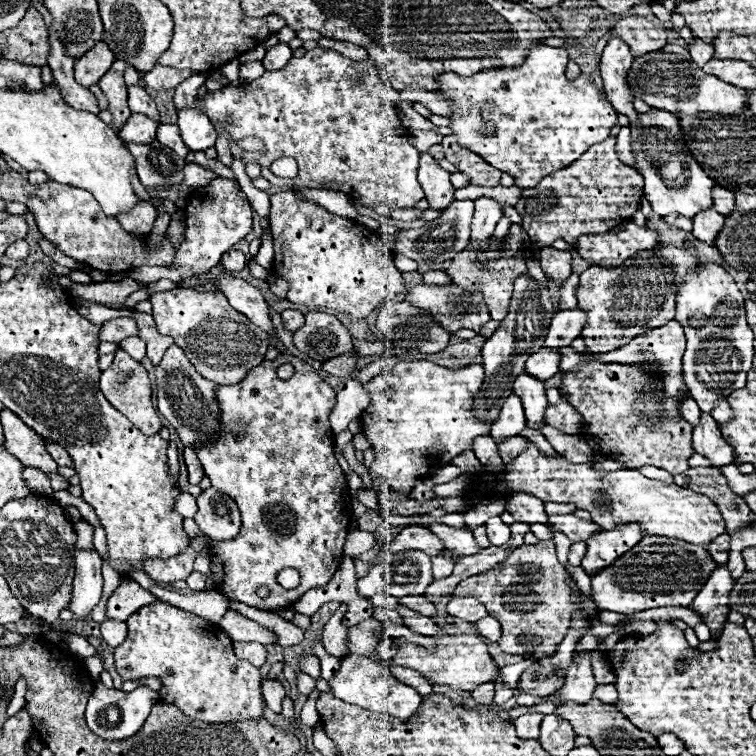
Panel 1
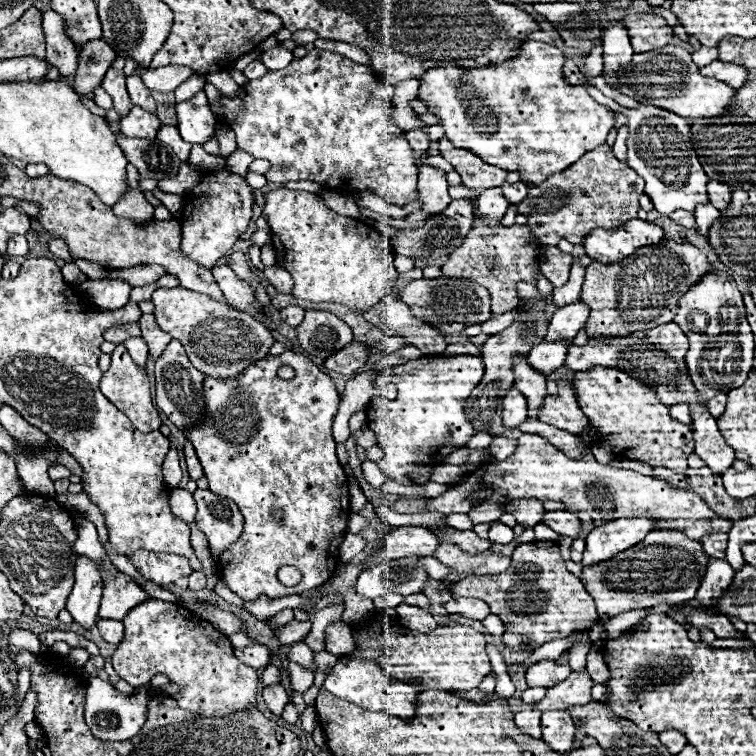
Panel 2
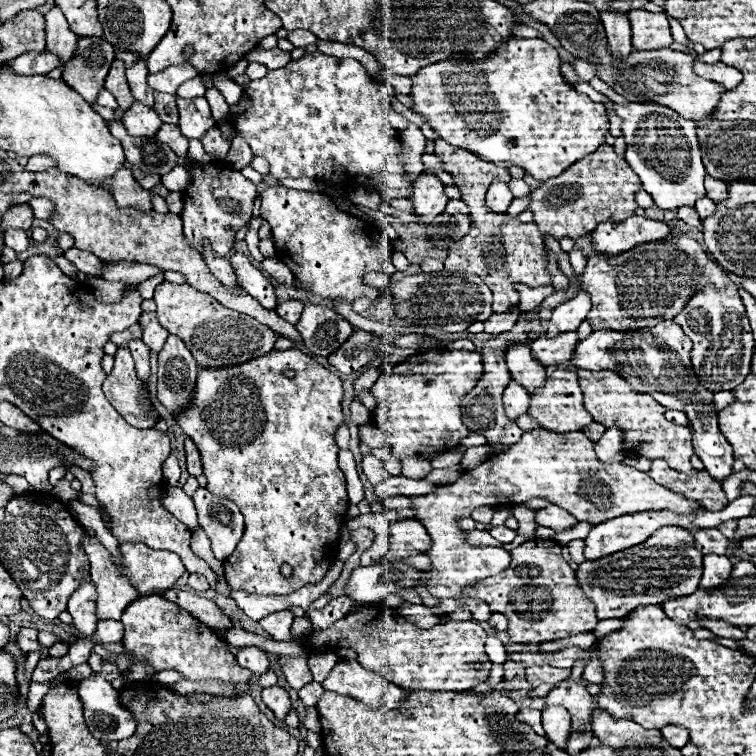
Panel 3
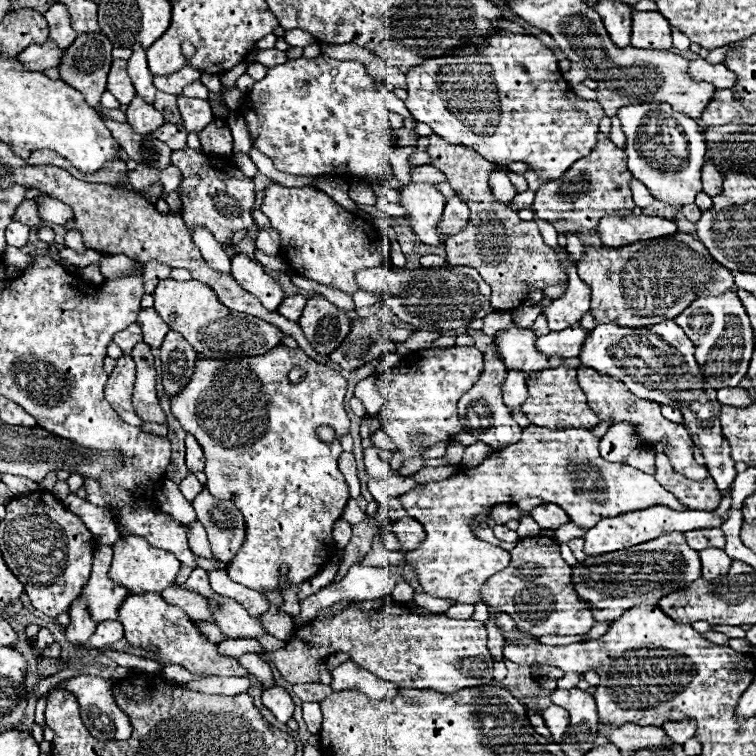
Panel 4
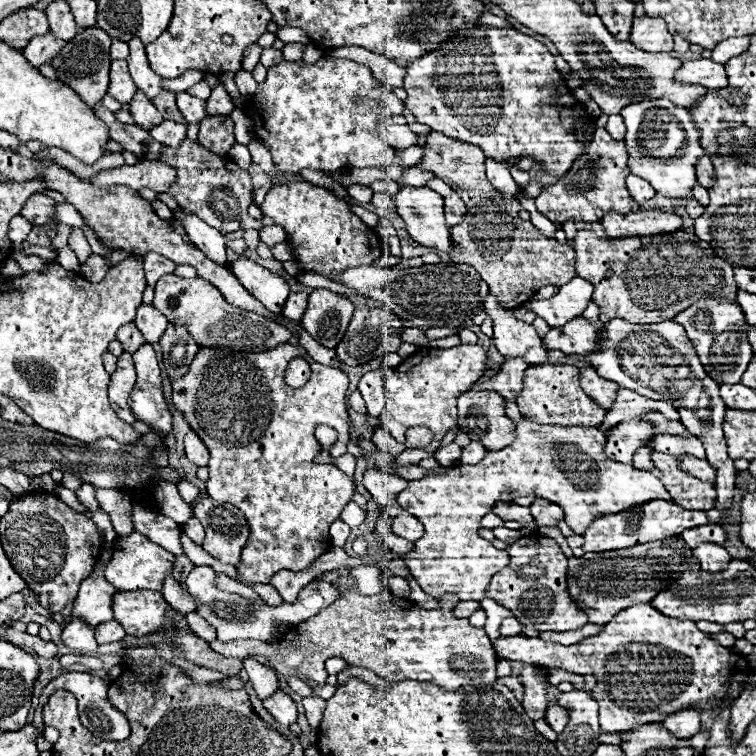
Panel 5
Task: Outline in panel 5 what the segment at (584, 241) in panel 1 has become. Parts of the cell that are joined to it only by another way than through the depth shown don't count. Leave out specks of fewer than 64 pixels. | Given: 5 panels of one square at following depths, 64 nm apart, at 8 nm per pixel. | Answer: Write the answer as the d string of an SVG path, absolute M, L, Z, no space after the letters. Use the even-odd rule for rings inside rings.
M610 212L600 220L608 240L622 240L624 236L652 236L656 232L672 232L682 228L682 218L666 212L630 212L616 214Z

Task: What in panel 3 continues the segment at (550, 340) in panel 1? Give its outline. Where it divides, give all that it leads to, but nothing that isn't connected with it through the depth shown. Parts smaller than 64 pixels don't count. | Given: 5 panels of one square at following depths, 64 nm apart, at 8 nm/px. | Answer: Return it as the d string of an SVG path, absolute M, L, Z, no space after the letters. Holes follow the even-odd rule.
M580 290L572 300L552 310L546 336L558 336L560 332L576 332L578 326L586 320L588 312L590 312L590 296L584 290Z

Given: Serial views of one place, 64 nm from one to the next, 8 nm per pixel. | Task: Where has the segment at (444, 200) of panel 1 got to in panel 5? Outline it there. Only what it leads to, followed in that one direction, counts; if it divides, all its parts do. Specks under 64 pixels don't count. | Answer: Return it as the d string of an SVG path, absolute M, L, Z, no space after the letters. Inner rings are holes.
M402 186L394 200L398 214L418 244L438 252L450 252L450 230L444 222L444 198L440 194L428 186Z

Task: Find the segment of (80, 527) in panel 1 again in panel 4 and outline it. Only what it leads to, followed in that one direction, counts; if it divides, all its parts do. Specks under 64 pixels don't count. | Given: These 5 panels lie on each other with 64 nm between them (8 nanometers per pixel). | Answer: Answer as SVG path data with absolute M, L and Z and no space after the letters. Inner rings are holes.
M98 544L92 552L92 578L82 590L94 622L118 620L120 604L124 602L126 596L132 594L126 588L120 588L120 584L112 584L112 580L108 580L110 564L112 564L112 546Z

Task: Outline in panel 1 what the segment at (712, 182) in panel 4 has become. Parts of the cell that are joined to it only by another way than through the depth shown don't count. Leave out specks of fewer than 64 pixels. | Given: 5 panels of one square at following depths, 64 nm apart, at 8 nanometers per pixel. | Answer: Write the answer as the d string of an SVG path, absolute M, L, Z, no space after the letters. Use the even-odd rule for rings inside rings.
M714 186L712 196L714 196L714 208L716 208L716 212L720 212L722 216L732 214L732 208L734 208L734 192L730 192L726 188L720 188L720 186Z

